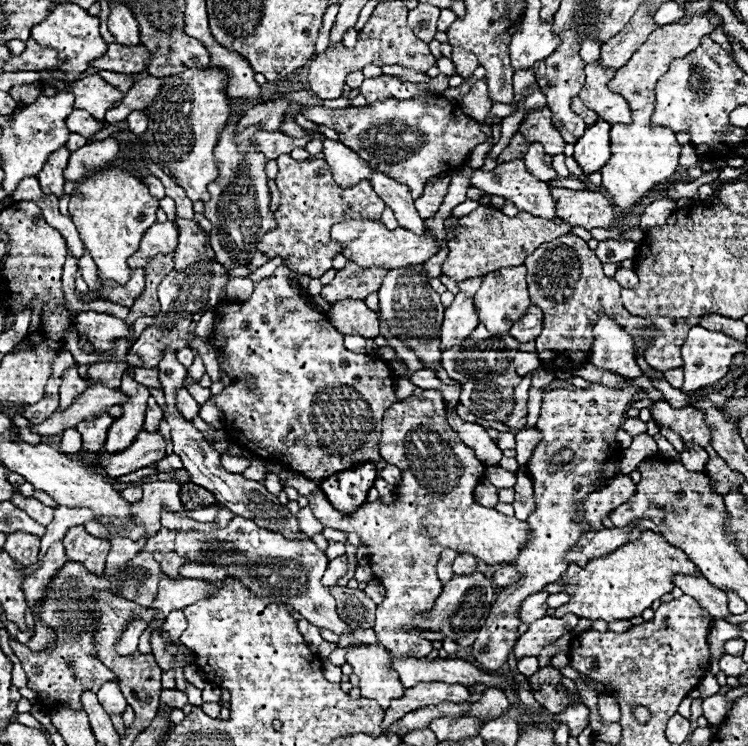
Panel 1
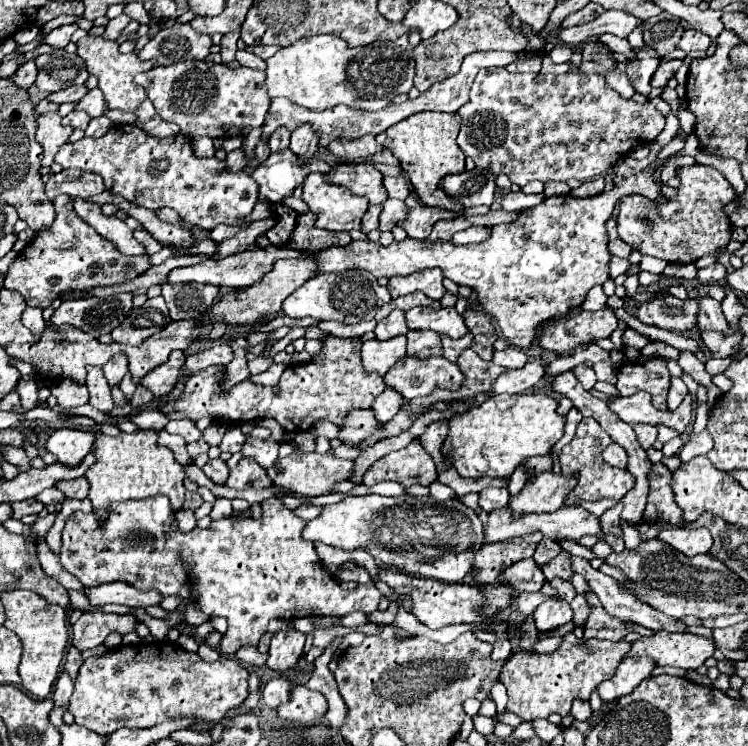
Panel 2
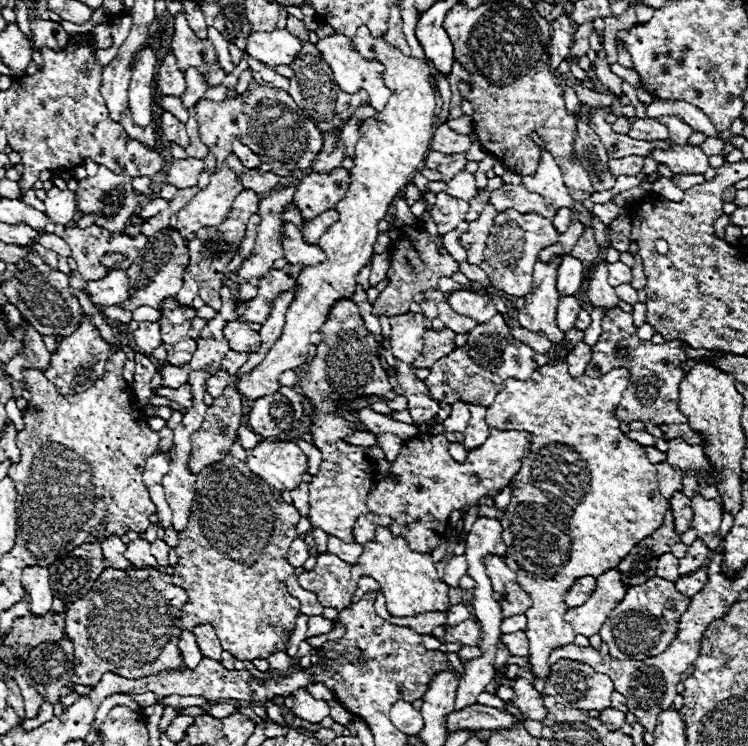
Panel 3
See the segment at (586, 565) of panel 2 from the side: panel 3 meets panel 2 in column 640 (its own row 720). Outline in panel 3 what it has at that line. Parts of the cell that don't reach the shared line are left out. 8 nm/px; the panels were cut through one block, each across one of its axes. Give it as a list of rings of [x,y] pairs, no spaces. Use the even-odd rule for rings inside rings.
[[[608,708],[608,710],[602,710],[600,720],[608,726],[608,730],[620,730],[622,724],[626,722],[626,714],[616,708]]]

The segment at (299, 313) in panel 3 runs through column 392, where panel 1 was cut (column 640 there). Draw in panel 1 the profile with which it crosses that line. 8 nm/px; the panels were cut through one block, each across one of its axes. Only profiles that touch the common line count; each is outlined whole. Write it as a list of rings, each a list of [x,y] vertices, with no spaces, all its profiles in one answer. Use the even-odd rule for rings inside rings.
[[[704,14],[690,18],[686,24],[676,22],[658,26],[658,30],[654,30],[648,36],[648,40],[640,46],[640,50],[634,52],[628,64],[622,66],[616,72],[616,76],[608,82],[608,88],[612,92],[622,94],[628,100],[632,114],[630,124],[612,124],[610,158],[606,166],[602,166],[602,186],[622,212],[632,212],[640,202],[640,198],[644,198],[656,184],[670,180],[670,176],[676,172],[680,152],[676,134],[666,126],[652,124],[656,84],[668,72],[674,60],[686,58],[690,52],[694,52],[700,46],[700,40],[712,30],[714,24]]]

